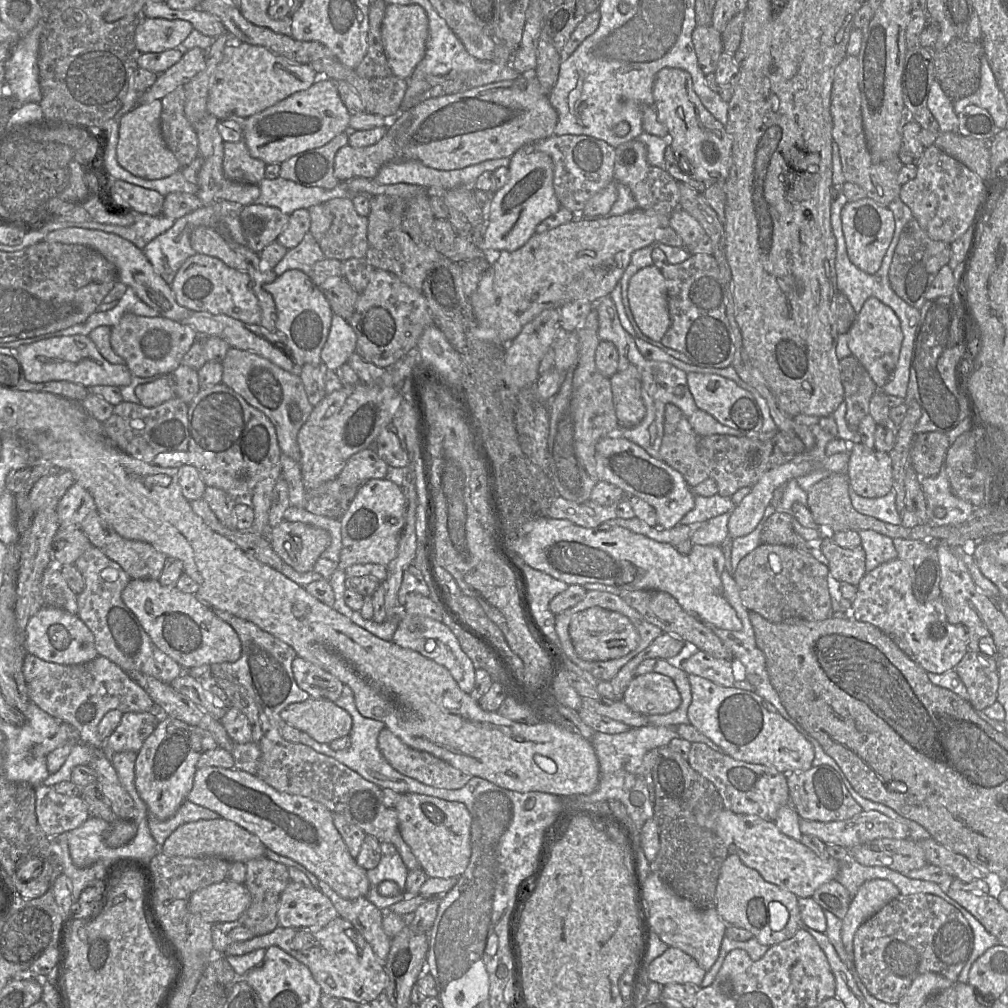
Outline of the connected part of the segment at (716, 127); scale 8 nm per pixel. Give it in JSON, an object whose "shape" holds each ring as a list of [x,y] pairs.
{"shape":[[[663,68],[654,79],[653,98],[659,120],[667,128],[670,135],[667,143],[672,148],[678,165],[680,157],[685,157],[691,165],[691,175],[688,176],[696,181],[706,183],[708,187],[716,182],[726,182],[730,171],[733,141],[727,133],[725,125],[719,122],[702,104],[693,89],[691,75],[679,68]]]}

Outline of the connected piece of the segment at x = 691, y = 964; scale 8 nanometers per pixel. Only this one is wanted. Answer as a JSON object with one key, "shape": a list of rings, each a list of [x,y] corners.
{"shape":[[[669,947],[648,965],[648,978],[662,986],[692,984],[699,986],[706,974],[699,964],[678,948]]]}

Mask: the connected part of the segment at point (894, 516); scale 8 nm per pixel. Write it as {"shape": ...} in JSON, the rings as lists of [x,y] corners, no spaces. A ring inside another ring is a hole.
{"shape":[[[892,482],[892,490],[883,497],[879,497],[879,498],[862,497],[860,495],[856,494],[851,489],[850,484],[849,484],[849,494],[850,494],[850,499],[851,499],[851,503],[852,503],[853,507],[859,513],[874,517],[876,519],[879,519],[883,522],[887,522],[890,524],[894,524],[894,525],[901,524],[901,516],[900,516],[900,513],[896,509],[896,493],[893,490],[893,482]]]}

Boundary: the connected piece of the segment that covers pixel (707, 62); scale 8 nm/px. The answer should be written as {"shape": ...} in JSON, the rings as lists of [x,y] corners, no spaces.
{"shape":[[[712,25],[696,26],[692,32],[692,42],[699,67],[704,75],[714,74],[718,60],[724,52],[721,32]]]}

